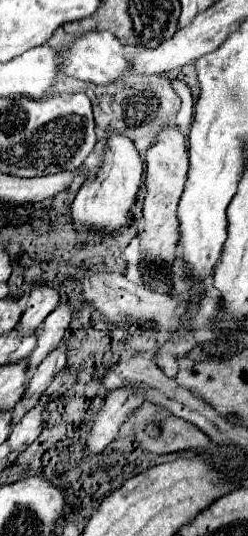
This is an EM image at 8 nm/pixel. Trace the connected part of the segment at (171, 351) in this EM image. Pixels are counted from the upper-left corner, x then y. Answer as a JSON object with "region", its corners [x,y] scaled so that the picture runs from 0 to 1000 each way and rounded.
{"region":[[[738,584],[722,591],[722,606],[690,618],[665,640],[649,640],[633,659],[633,681],[673,703],[706,703],[722,692],[722,674],[770,659],[770,651],[794,644],[770,614],[770,584]]]}

